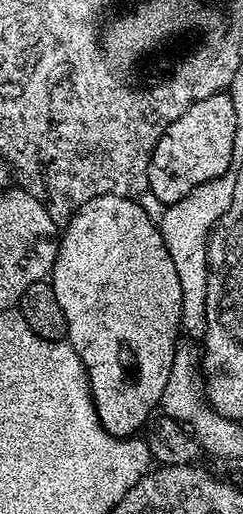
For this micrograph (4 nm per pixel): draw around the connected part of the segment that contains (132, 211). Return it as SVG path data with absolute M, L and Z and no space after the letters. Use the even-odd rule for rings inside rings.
M127 196L91 198L91 202L84 204L69 219L68 224L64 225L63 231L60 233L57 257L51 273L51 283L55 290L55 298L63 310L63 318L67 318L68 343L72 344L79 354L85 372L89 375L89 389L93 395L93 405L99 414L99 422L112 436L118 438L129 438L140 433L148 425L155 409L161 403L161 395L167 383L167 376L171 372L172 359L175 358L176 344L181 332L183 290L179 290L179 274L175 274L175 262L171 262L171 254L167 254L167 246L161 237L160 227L137 205L136 199Z

